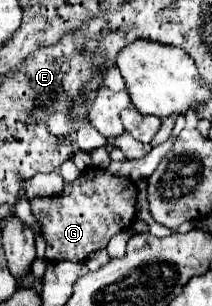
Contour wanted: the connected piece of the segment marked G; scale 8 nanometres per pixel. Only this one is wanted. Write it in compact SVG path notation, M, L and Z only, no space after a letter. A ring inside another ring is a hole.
M88 167L72 183L64 183L64 191L56 199L30 199L32 213L42 227L46 239L46 261L82 263L90 253L104 249L112 235L128 229L136 217L136 183L116 177L104 169Z

